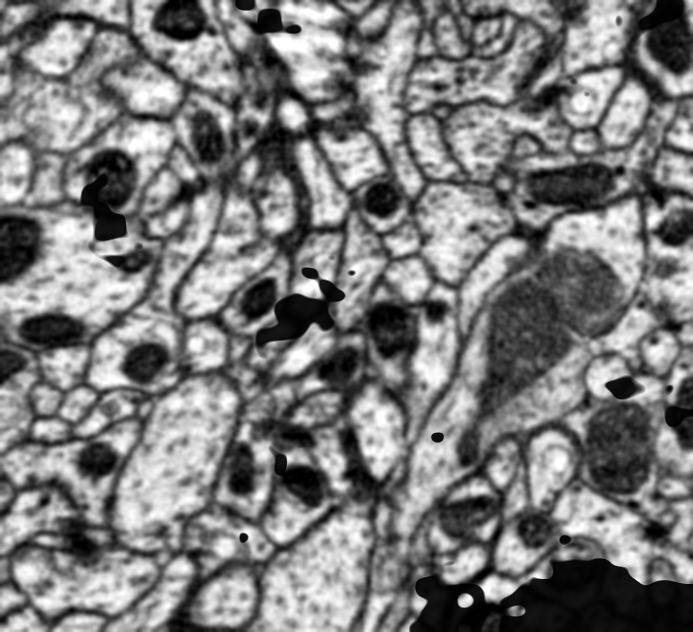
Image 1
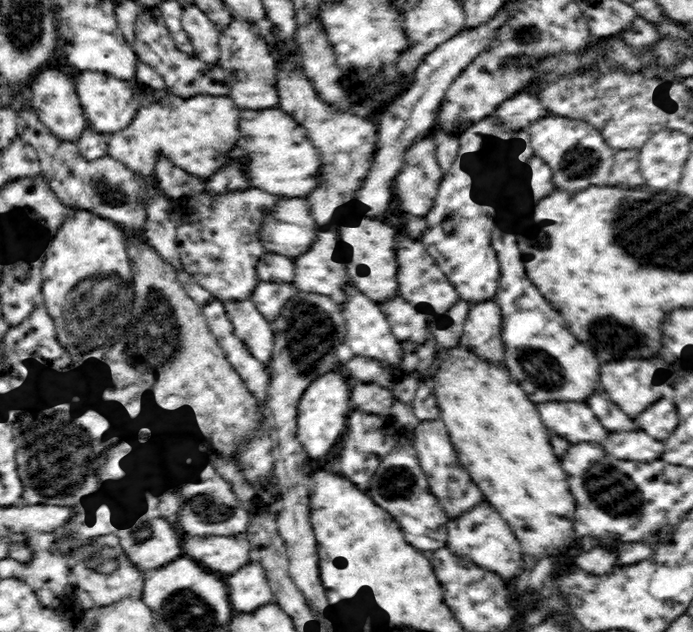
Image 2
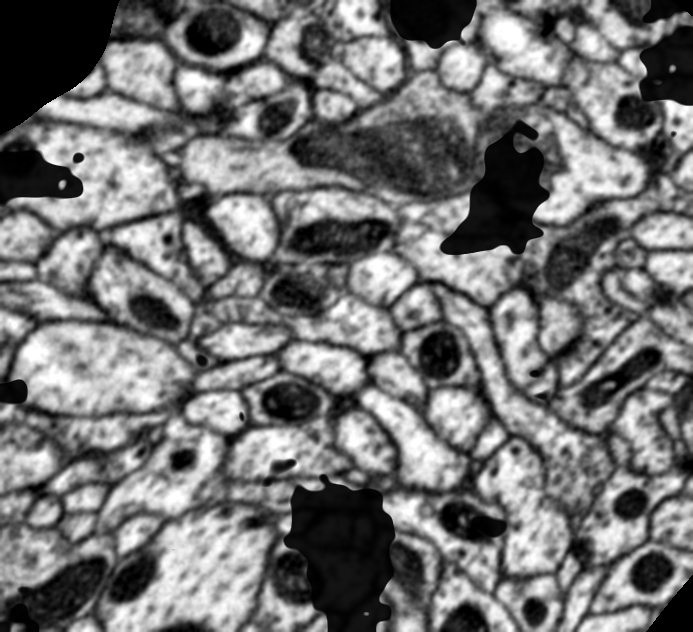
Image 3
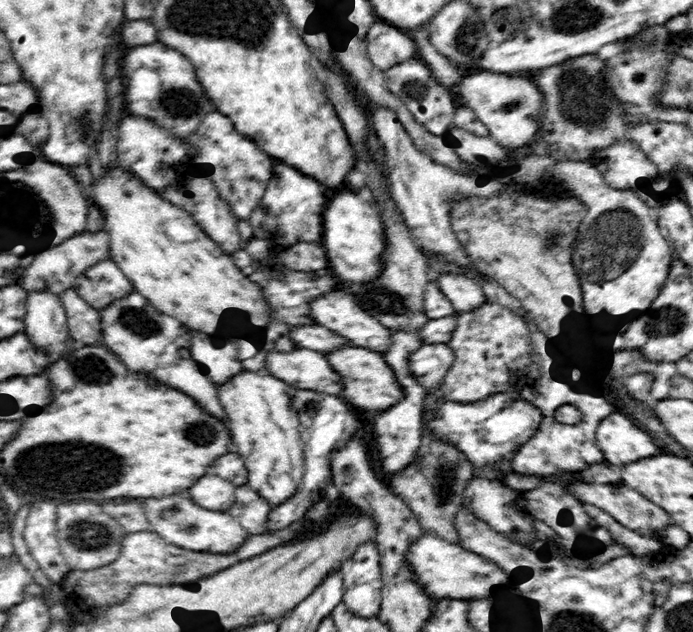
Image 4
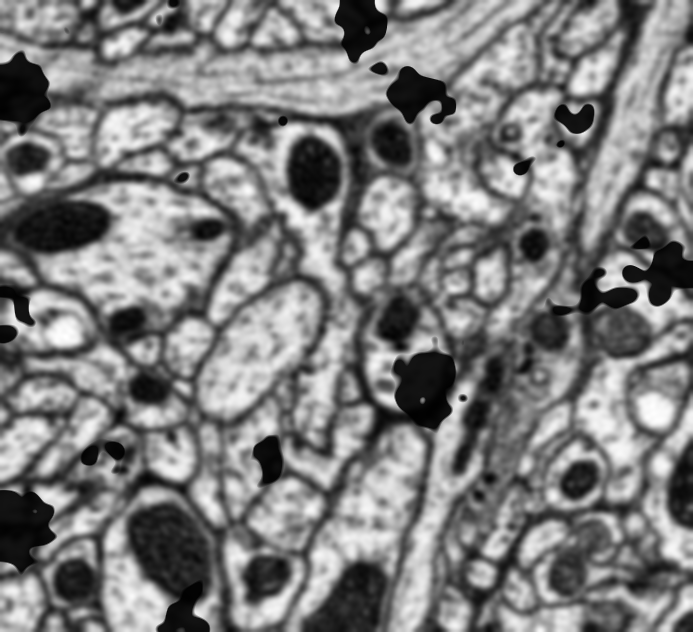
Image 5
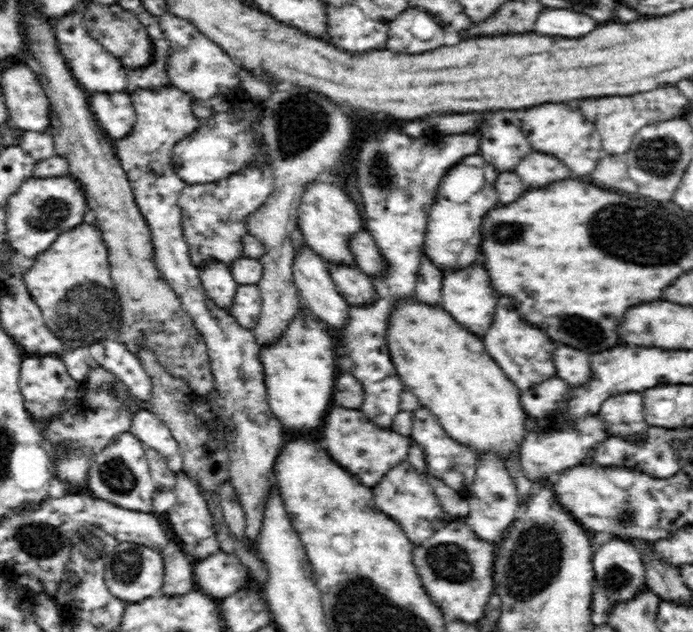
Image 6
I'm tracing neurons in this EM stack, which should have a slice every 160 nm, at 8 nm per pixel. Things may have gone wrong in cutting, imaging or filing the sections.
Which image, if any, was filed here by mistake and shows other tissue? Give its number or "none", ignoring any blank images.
none

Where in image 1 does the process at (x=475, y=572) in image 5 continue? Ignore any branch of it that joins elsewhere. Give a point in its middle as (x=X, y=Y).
(x=457, y=570)

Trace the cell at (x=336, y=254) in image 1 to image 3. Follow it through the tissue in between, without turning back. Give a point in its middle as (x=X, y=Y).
(x=337, y=371)

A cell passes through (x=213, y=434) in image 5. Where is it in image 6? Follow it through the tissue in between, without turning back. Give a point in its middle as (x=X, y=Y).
(x=494, y=505)

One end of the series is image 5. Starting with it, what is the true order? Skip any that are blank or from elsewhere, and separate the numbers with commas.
5, 6, 4, 2, 1, 3

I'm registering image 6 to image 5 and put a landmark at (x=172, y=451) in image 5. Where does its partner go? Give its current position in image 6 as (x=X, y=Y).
(x=530, y=454)

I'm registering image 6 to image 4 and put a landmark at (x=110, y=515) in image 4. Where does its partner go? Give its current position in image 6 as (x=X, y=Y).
(x=638, y=176)

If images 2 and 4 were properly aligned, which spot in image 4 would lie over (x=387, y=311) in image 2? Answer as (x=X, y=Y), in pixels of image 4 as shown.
(x=307, y=331)

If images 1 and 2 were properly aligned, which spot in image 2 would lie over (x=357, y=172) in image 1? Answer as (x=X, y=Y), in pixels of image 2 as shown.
(x=337, y=181)

